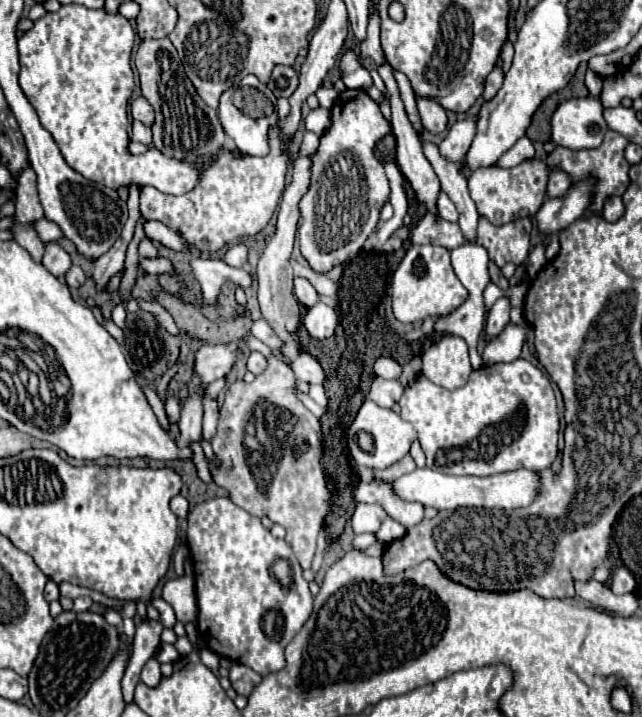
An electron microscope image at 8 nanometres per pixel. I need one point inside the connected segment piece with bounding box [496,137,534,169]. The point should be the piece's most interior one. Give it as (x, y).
(524, 149)

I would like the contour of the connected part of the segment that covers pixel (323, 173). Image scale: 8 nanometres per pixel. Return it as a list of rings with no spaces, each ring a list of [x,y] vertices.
[[[366,91],[340,93],[332,107],[332,123],[322,135],[318,157],[314,157],[314,181],[302,197],[298,241],[304,259],[318,273],[328,273],[358,253],[366,237],[376,229],[382,205],[388,201],[390,185],[382,161],[376,157],[376,143],[390,133],[380,107]]]

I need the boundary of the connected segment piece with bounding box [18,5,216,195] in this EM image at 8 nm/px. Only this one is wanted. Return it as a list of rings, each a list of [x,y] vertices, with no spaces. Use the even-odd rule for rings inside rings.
[[[62,5],[56,13],[46,13],[42,19],[34,23],[30,31],[26,31],[18,39],[20,53],[20,87],[32,107],[36,109],[40,123],[48,129],[60,147],[66,163],[84,175],[90,181],[102,183],[110,189],[130,187],[132,183],[138,187],[156,187],[162,193],[182,195],[196,187],[200,175],[206,167],[216,161],[216,155],[204,163],[194,163],[188,159],[166,157],[162,151],[152,149],[152,153],[130,155],[128,153],[128,99],[134,93],[134,73],[130,67],[130,53],[134,45],[134,31],[126,17],[120,13],[110,15],[104,9],[86,9],[82,5]]]

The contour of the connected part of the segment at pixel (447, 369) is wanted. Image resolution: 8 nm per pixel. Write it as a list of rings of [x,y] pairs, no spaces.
[[[458,335],[438,337],[422,357],[422,375],[444,389],[458,389],[470,375],[468,345]]]

